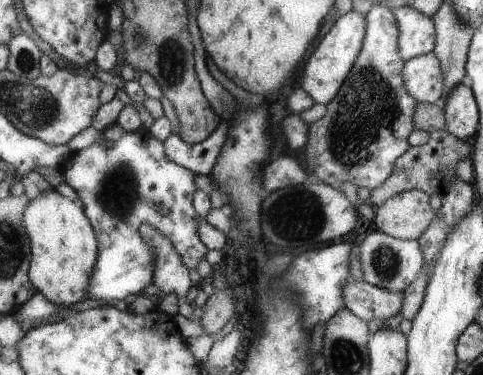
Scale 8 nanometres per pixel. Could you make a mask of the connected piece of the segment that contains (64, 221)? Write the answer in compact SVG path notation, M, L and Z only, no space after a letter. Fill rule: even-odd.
M51 188L42 196L29 200L21 221L30 243L27 275L32 286L60 307L88 299L86 289L98 249L97 238L83 210Z

